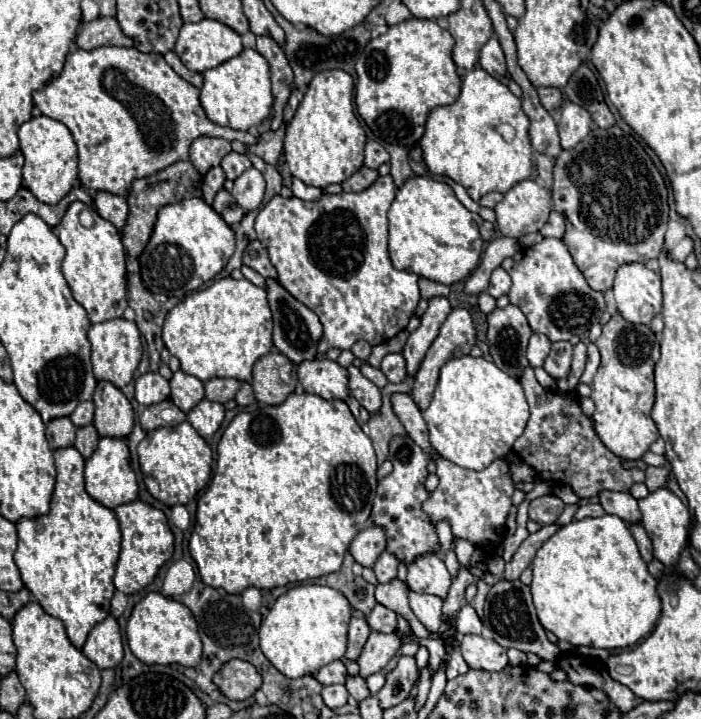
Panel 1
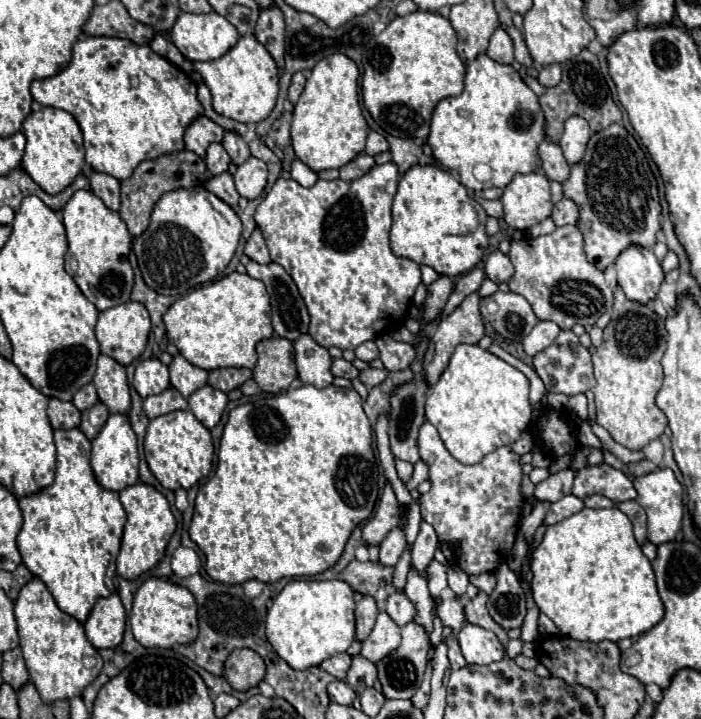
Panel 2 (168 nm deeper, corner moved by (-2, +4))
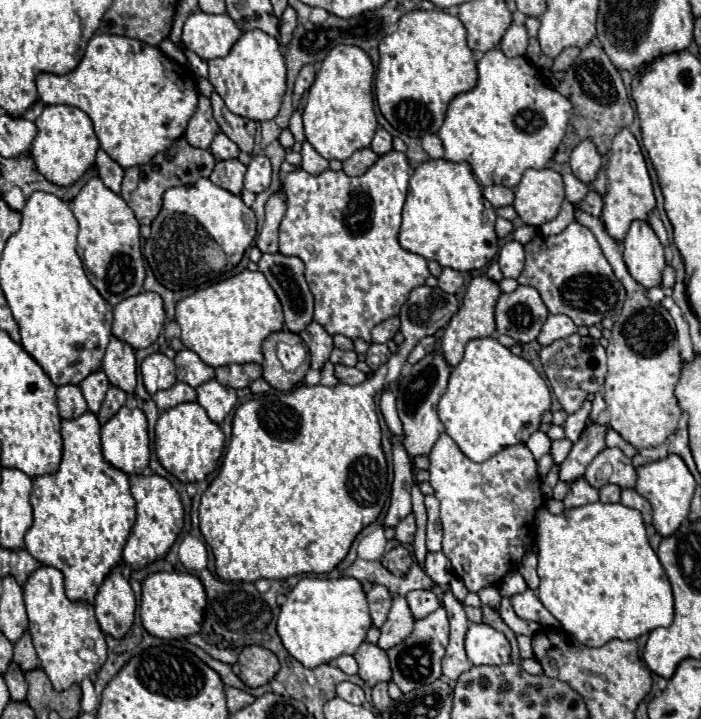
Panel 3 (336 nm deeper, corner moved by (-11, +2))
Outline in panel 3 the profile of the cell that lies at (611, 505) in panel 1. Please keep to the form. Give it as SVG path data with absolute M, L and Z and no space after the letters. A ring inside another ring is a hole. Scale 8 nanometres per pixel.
M604 449L586 469L584 479L600 489L608 483L614 483L622 489L634 489L636 485L636 469L632 467L632 461L620 451L620 449Z

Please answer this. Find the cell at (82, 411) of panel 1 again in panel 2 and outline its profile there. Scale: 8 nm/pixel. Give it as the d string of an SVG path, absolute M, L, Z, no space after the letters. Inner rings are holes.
M87 383L87 385L83 385L83 387L75 393L73 403L75 403L75 407L77 407L79 411L85 411L85 409L89 409L91 405L95 405L97 399L99 399L99 397L97 397L95 385L93 385L93 383Z

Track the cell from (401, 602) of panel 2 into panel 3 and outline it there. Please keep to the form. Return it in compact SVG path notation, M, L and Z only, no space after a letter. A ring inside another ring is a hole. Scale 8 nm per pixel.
M410 591L406 595L406 601L414 619L424 619L440 607L440 601L432 591Z

